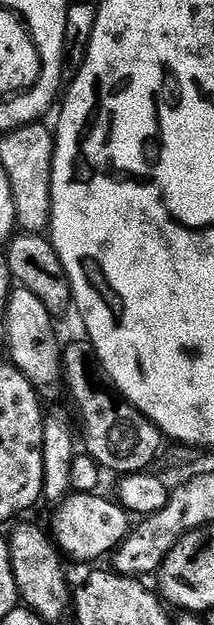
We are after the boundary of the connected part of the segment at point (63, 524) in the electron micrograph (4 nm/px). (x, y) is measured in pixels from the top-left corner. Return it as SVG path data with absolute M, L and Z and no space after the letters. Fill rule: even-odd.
M71 492L67 494L62 504L59 504L54 519L52 521L52 537L57 545L57 548L65 555L70 555L78 563L93 563L92 561L104 556L109 550L115 550L122 544L130 532L129 516L124 507L119 502L110 500L100 496L100 493L82 493Z

